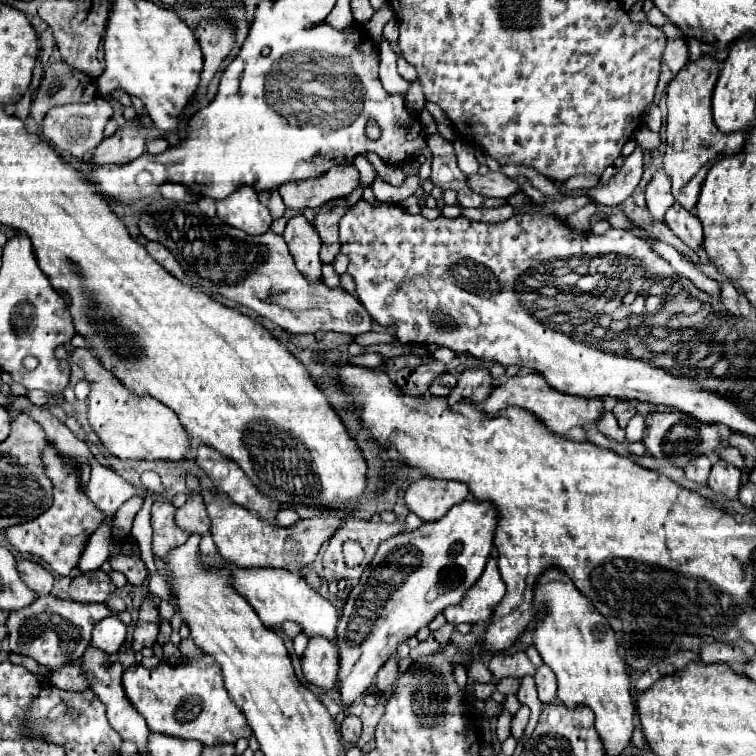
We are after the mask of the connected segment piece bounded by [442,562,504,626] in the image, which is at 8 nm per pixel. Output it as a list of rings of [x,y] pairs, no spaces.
[[[490,562],[486,564],[478,582],[464,594],[458,608],[446,608],[442,614],[454,626],[462,622],[468,624],[488,622],[502,596],[504,596],[504,582],[500,578],[496,564]]]

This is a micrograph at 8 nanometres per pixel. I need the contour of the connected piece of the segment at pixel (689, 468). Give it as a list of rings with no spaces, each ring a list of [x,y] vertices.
[[[700,456],[700,458],[694,458],[690,460],[686,466],[684,466],[684,472],[686,472],[686,478],[688,480],[694,480],[698,484],[706,484],[708,482],[708,476],[710,476],[710,458],[708,456]]]

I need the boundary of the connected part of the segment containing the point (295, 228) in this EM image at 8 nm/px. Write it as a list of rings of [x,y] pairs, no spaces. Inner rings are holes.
[[[294,216],[288,220],[284,230],[284,240],[294,256],[296,268],[306,274],[310,282],[318,282],[322,278],[322,262],[320,262],[320,236],[312,228],[312,224],[302,216]]]

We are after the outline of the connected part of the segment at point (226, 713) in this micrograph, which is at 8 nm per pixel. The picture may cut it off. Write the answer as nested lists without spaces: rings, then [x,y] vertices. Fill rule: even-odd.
[[[208,654],[198,660],[182,658],[176,664],[162,660],[156,668],[134,664],[124,672],[124,690],[132,706],[144,716],[150,732],[198,740],[206,746],[234,744],[238,738],[252,738],[244,714],[224,690],[220,668]]]

